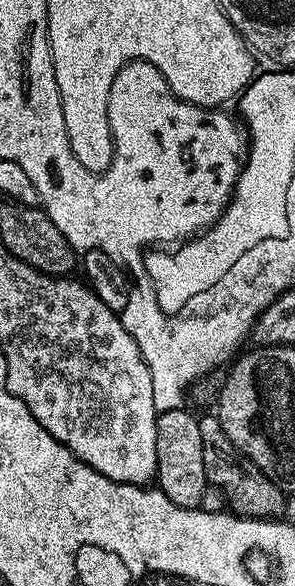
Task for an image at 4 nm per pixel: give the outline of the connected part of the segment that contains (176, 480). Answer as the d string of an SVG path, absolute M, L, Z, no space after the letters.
M186 408L177 410L163 410L156 420L156 486L176 504L185 510L197 510L200 504L200 496L204 496L204 488L208 485L204 472L204 444L200 444L200 424L195 415L190 415Z

